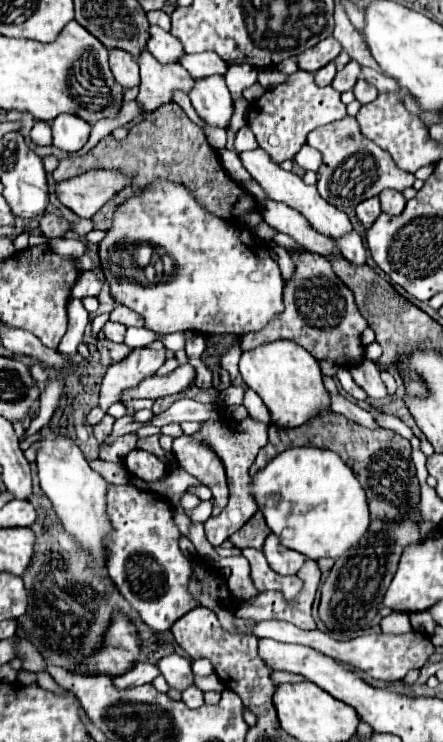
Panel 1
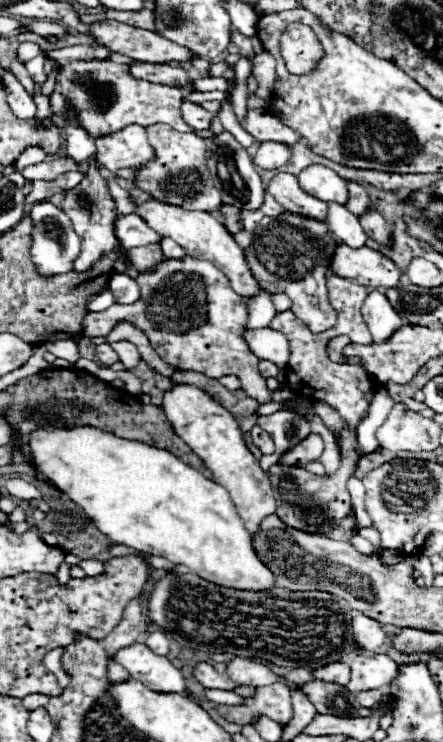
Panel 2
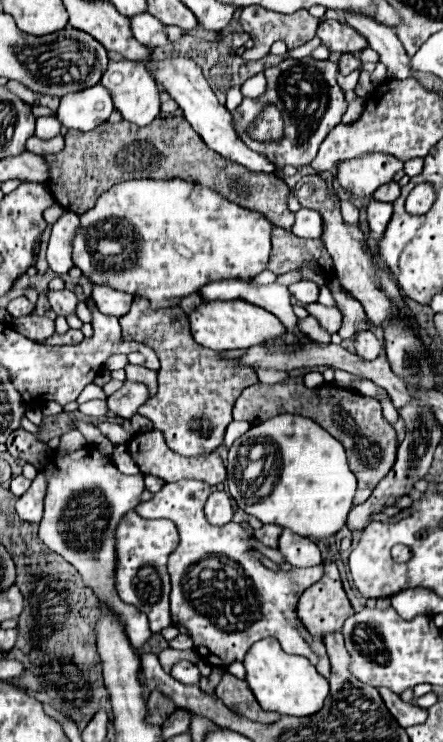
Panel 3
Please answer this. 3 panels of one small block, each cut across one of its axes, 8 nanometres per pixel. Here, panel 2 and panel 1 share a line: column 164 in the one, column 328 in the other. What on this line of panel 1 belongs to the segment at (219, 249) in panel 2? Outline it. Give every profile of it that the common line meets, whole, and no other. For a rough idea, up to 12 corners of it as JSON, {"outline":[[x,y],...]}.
{"outline":[[258,148],[240,160],[266,196],[330,238],[352,232],[316,186]]}

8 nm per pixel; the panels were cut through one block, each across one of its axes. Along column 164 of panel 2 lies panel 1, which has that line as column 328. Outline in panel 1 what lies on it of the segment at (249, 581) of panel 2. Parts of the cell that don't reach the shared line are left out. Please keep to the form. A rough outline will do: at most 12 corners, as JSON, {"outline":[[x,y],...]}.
{"outline":[[292,448],[252,476],[280,544],[338,558],[368,498],[338,454]]}

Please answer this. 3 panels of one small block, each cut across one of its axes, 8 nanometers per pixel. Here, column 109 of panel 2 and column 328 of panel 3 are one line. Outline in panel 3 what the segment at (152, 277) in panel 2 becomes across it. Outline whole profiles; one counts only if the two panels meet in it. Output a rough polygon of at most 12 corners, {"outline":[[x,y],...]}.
{"outline":[[308,304],[306,310],[320,326],[334,334],[342,326],[338,308]]}

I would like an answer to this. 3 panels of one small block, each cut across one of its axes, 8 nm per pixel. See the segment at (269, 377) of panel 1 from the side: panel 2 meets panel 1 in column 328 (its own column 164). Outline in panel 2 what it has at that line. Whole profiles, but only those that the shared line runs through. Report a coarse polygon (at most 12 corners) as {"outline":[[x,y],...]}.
{"outline":[[192,386],[166,392],[174,432],[260,532],[274,490],[236,420]]}

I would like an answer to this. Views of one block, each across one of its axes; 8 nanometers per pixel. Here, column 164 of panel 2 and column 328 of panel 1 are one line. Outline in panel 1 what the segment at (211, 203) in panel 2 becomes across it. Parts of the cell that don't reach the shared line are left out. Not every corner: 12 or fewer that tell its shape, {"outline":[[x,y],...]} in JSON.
{"outline":[[354,116],[316,128],[316,186],[336,208],[412,188]]}

